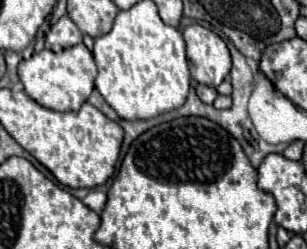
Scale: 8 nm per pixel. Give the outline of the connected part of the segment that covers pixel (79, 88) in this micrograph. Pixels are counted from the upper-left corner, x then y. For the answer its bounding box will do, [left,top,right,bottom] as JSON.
[19,43,97,111]

